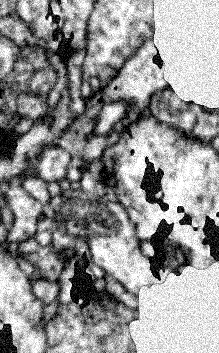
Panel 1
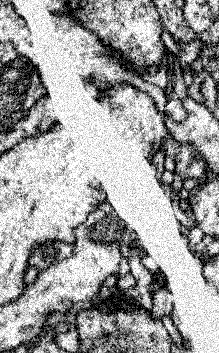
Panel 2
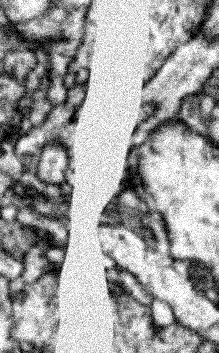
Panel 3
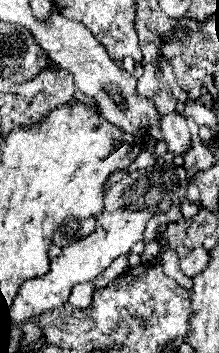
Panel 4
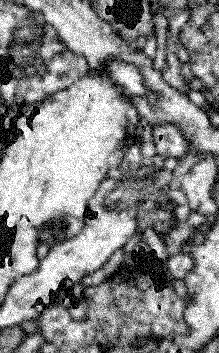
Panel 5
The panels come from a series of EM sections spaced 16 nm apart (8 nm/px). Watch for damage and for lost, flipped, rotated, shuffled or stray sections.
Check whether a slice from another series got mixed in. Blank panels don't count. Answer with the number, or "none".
none

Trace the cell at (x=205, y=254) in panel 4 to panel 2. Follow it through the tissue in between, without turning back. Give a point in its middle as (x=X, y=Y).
(x=163, y=303)

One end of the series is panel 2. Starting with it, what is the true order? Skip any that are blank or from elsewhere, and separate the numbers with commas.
2, 5, 1, 3, 4

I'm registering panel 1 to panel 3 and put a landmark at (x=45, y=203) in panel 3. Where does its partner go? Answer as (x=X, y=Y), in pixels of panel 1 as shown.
(x=73, y=223)

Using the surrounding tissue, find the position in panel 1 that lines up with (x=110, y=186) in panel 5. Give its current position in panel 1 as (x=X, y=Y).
(x=114, y=210)

